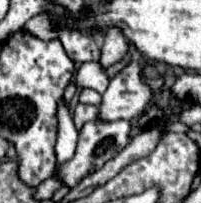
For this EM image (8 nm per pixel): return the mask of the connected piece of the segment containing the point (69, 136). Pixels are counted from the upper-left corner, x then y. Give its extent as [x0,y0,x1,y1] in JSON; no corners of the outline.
[55,101,77,163]

